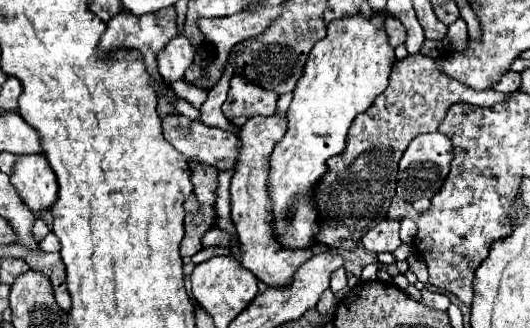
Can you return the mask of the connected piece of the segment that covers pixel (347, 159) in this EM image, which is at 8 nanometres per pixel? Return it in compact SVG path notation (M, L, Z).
M421 53L417 55L407 55L405 59L399 61L399 65L393 67L389 75L389 85L387 89L373 101L373 105L355 117L349 137L347 137L347 147L341 155L335 155L329 159L329 173L321 181L321 185L315 191L315 203L319 207L319 215L323 219L323 231L319 231L321 243L329 247L343 247L343 249L355 249L359 239L363 237L363 231L369 231L377 223L381 223L387 217L387 209L391 205L391 199L395 197L395 177L397 177L397 165L411 143L411 139L419 133L431 133L437 131L439 123L443 121L443 115L453 103L471 103L471 105L481 105L481 107L491 107L495 103L501 103L509 99L511 95L499 93L499 91L467 91L459 81L443 75L431 57L425 57Z

